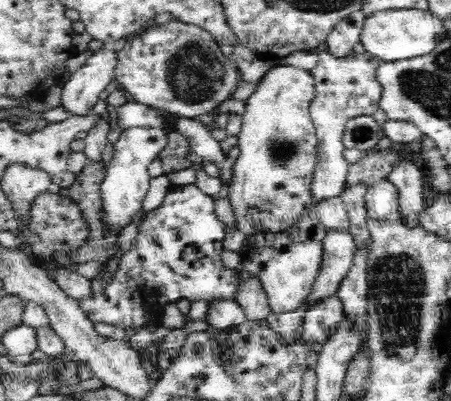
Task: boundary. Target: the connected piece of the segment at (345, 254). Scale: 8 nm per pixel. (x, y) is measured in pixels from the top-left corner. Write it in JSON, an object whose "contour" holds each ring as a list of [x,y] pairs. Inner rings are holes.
{"contour":[[[327,230],[323,241],[322,266],[306,297],[306,308],[312,308],[324,298],[337,294],[340,282],[352,266],[354,252],[357,250],[355,245],[354,236],[350,233]]]}

